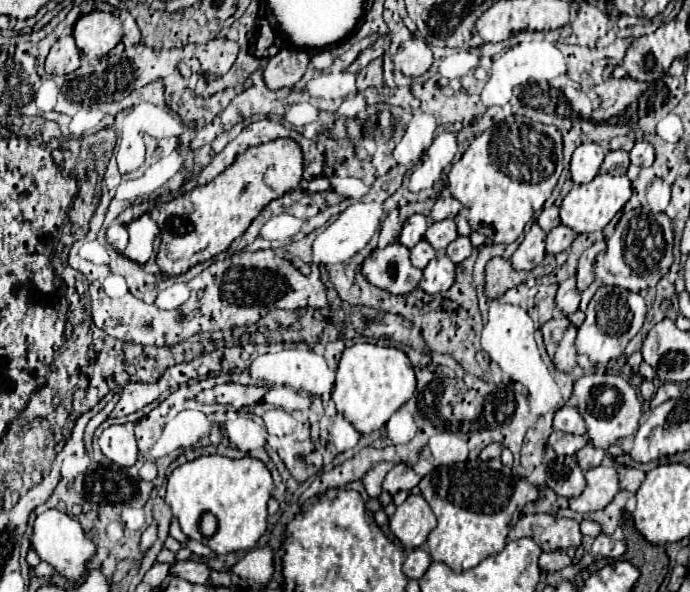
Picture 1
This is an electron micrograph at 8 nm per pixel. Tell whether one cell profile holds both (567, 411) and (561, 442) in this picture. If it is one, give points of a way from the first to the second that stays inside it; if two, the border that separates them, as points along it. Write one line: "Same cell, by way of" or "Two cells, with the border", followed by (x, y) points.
Two cells, with the border (553, 430), (575, 434), (576, 436), (582, 436), (587, 434)

